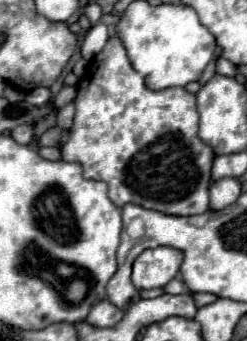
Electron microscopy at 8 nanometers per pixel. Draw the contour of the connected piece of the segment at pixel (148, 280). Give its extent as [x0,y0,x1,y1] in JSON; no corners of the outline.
[131,248,183,288]

